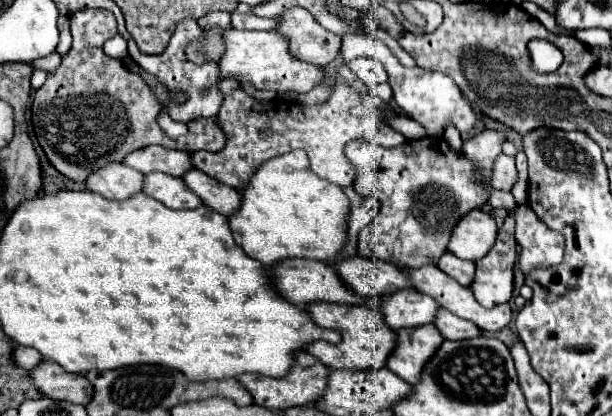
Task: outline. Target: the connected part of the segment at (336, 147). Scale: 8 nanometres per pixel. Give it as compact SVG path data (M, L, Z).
M335 84L331 88L331 96L327 102L305 106L291 100L257 100L247 94L241 86L223 98L219 108L219 124L227 134L227 144L219 152L193 152L191 162L207 176L227 184L231 188L243 188L249 176L259 168L265 160L287 154L291 150L303 148L309 156L311 170L337 186L351 186L355 180L355 168L347 160L343 148L351 140L367 140L381 144L385 148L393 148L405 142L403 134L395 132L379 114L375 114L375 106L365 102L351 86Z

